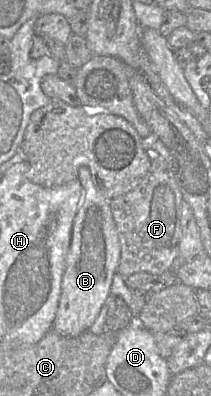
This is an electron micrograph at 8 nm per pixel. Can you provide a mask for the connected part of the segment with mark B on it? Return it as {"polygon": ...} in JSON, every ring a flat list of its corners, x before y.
{"polygon":[[87,167,79,168,77,178,84,190,84,196,73,221,60,300,52,326,53,330,66,337,78,336,94,323,110,295,112,280,121,257,120,240,110,200,98,190]]}

